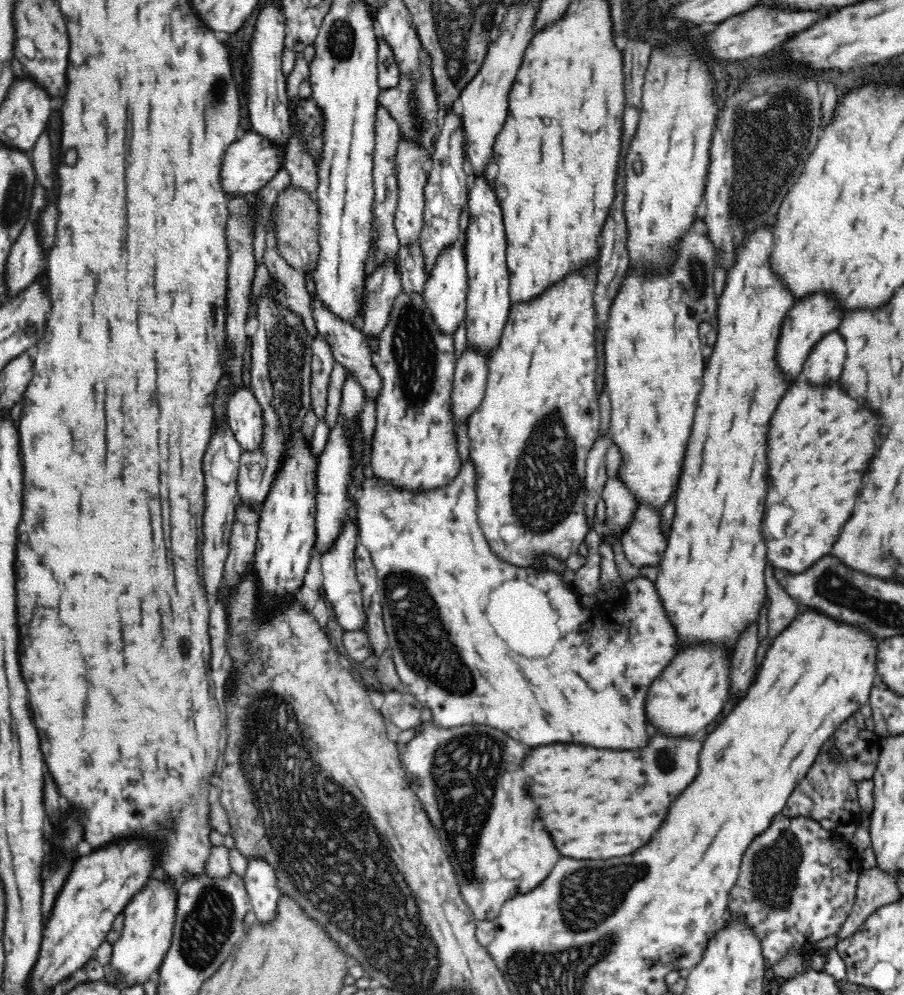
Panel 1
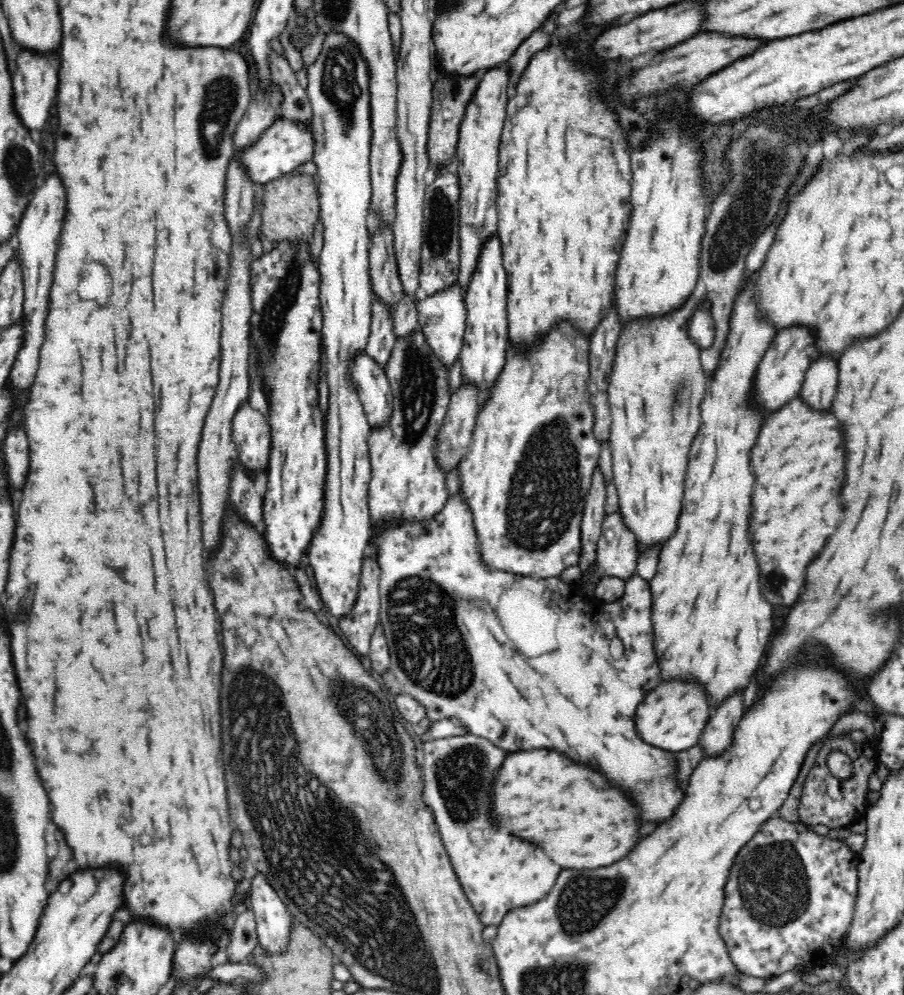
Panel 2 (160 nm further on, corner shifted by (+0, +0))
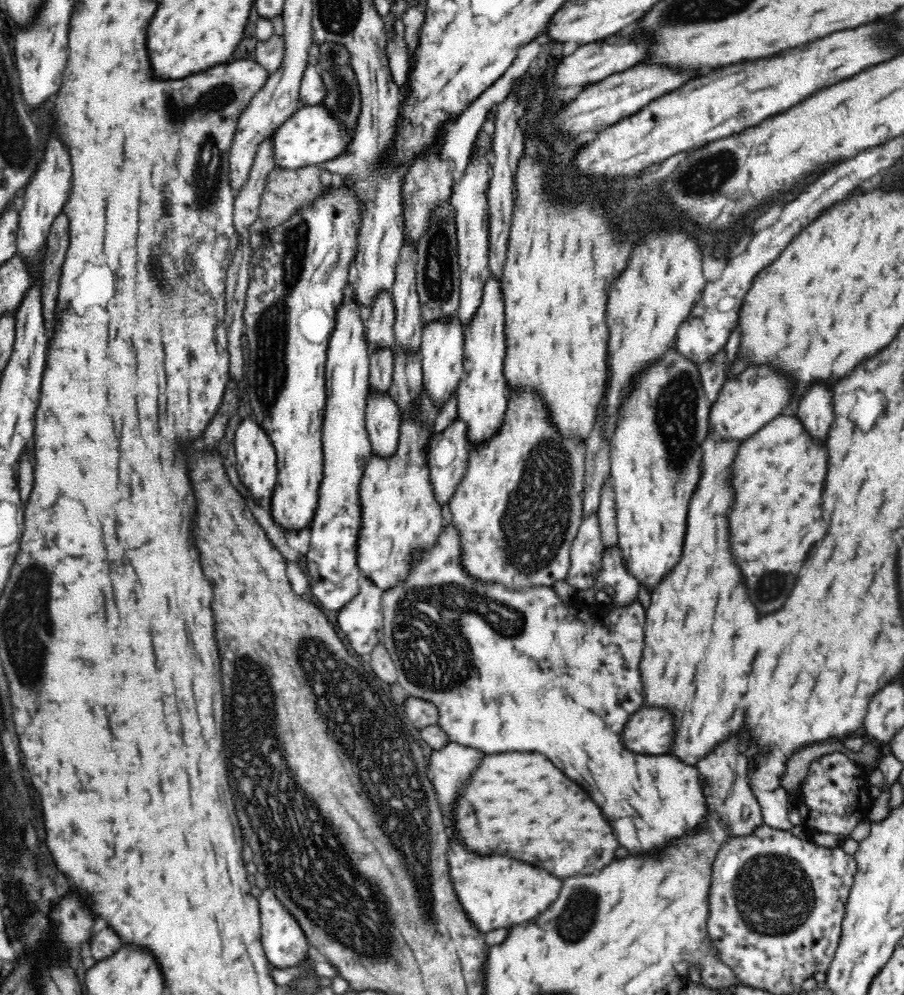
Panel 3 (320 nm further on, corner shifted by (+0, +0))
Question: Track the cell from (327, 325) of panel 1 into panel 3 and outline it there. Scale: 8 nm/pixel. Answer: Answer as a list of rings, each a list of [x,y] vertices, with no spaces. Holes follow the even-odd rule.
[[[389,394],[368,395],[365,425],[372,454],[382,459],[393,457],[399,445],[401,419]]]

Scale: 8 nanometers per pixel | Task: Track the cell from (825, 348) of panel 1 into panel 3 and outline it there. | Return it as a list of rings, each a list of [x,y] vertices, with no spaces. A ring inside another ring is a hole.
[[[814,383],[797,406],[796,416],[810,439],[826,444],[831,424],[834,422],[833,392],[828,387]]]

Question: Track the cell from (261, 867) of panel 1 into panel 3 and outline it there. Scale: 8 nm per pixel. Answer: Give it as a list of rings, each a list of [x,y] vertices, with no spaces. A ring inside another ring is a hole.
[[[267,887],[262,889],[262,895],[257,898],[261,918],[261,941],[266,958],[274,968],[289,968],[295,970],[302,963],[308,962],[308,948],[305,932],[298,926],[298,922],[288,909],[278,900],[275,892]]]

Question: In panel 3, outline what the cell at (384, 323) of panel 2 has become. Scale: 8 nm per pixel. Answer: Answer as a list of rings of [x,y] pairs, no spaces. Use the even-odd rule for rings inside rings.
[[[382,349],[374,351],[369,355],[369,389],[372,395],[376,393],[386,393],[392,387],[393,368],[394,368],[394,351],[390,349]]]

